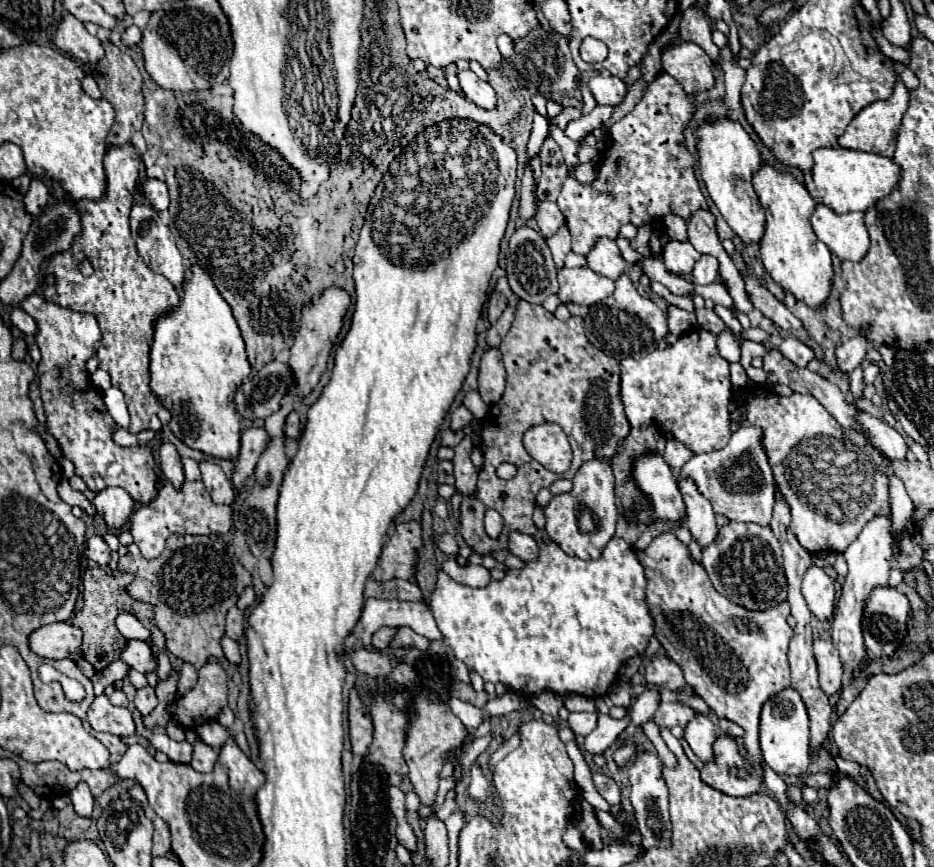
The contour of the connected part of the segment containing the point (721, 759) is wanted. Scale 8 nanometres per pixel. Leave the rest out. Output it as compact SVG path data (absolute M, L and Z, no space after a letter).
M728 734L716 738L714 758L704 764L700 776L702 782L728 796L750 796L762 786L762 776L742 758L736 740Z

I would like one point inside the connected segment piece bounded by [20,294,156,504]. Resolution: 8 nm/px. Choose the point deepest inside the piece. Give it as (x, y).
(76, 416)

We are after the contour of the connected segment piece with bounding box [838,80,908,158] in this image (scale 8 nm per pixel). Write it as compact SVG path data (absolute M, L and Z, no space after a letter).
M902 80L894 82L894 92L886 100L872 102L864 110L860 110L852 122L848 124L846 132L838 138L838 144L848 150L860 150L860 152L872 152L878 156L892 156L896 148L896 136L898 136L898 126L902 120L902 114L906 112L908 106L908 88L902 84Z

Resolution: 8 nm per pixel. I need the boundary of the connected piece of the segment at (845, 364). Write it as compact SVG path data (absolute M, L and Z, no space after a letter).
M858 334L856 338L848 340L840 348L836 348L836 368L850 374L854 368L862 364L866 348L868 348L868 340L864 338L864 334Z

